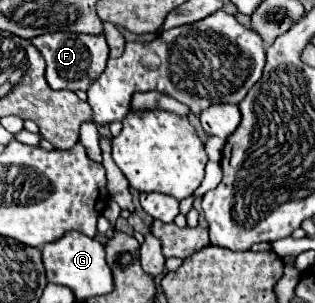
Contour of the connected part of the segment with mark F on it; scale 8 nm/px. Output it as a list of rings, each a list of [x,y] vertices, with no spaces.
[[[48,32],[30,40],[46,60],[46,80],[54,90],[88,90],[106,68],[108,44],[104,36],[74,34],[74,32]]]

